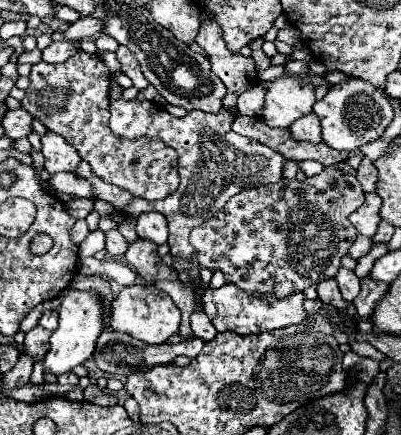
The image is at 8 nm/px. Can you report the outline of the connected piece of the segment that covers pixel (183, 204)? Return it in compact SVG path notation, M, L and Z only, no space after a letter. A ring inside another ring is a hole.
M112 100L110 102L110 130L114 136L150 136L158 138L164 144L172 146L178 152L178 174L180 174L180 186L170 198L148 202L142 198L132 196L126 190L120 190L112 184L102 182L98 176L92 174L90 166L86 162L80 162L78 176L88 180L94 188L94 198L102 198L110 202L116 210L120 210L126 218L138 218L144 212L156 210L162 212L168 220L170 230L170 254L182 260L190 260L194 256L194 246L188 242L188 236L192 228L200 226L204 220L214 216L218 208L222 208L234 194L256 188L262 184L278 182L282 178L284 158L270 150L268 146L262 146L260 142L254 142L246 136L236 134L230 124L234 122L234 114L220 110L218 114L202 112L202 110L190 110L184 118L176 118L166 112L166 108L148 102L148 100ZM204 142L204 166L200 162L202 156L202 144Z

